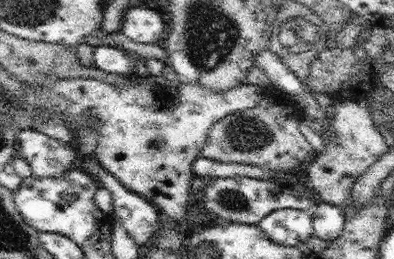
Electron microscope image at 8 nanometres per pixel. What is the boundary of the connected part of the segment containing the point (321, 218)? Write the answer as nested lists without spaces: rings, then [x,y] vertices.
[[[319,201],[312,213],[313,236],[320,240],[333,241],[342,235],[344,220],[343,209],[335,207],[327,201]]]

